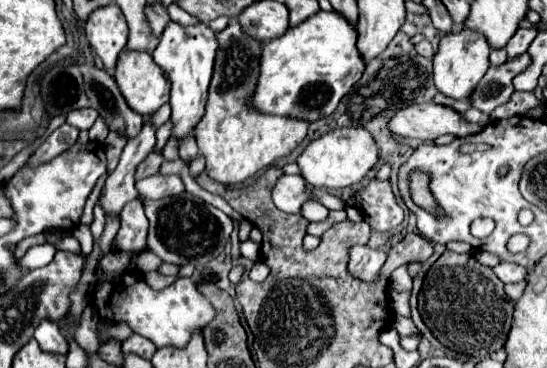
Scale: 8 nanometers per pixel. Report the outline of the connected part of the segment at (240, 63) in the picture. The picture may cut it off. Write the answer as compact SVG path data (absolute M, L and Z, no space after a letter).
M230 20L226 30L218 32L218 44L220 52L214 64L206 114L198 122L194 136L198 140L200 154L206 158L206 174L224 186L236 186L252 178L258 170L288 156L306 138L308 124L284 120L284 116L264 116L246 106L246 100L256 86L262 44L256 44L250 36L244 36L236 20Z

